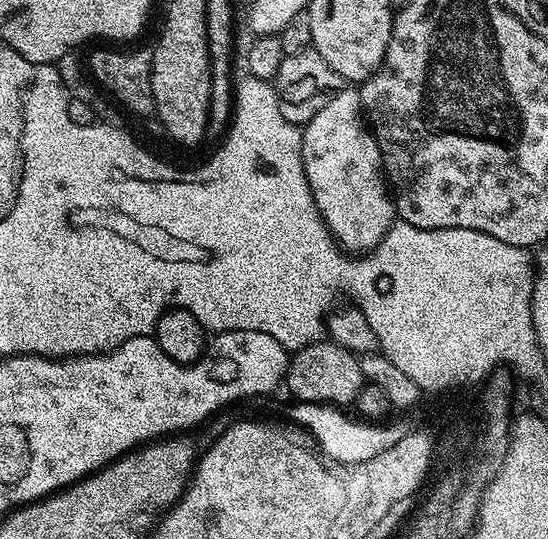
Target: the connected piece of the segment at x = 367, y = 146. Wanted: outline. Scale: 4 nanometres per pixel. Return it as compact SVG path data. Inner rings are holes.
M345 86L314 114L309 124L303 125L302 131L306 178L324 225L341 249L352 254L371 252L392 229L397 215L386 183L380 148L362 115L359 91Z

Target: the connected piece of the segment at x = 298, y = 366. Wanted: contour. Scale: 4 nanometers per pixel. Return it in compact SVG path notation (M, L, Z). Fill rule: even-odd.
M331 342L307 344L291 357L286 373L286 388L296 395L297 401L308 401L335 406L355 405L364 391L364 375L357 353Z

